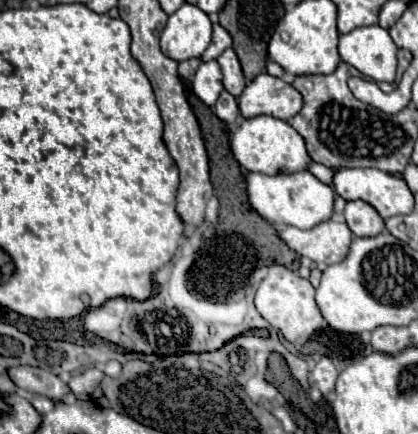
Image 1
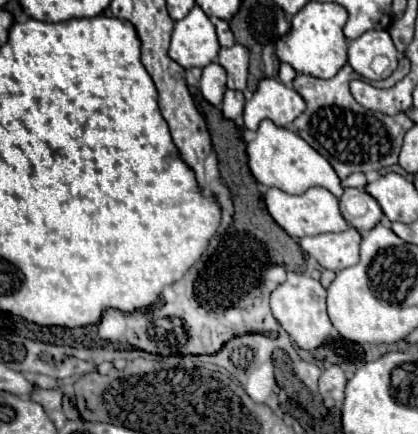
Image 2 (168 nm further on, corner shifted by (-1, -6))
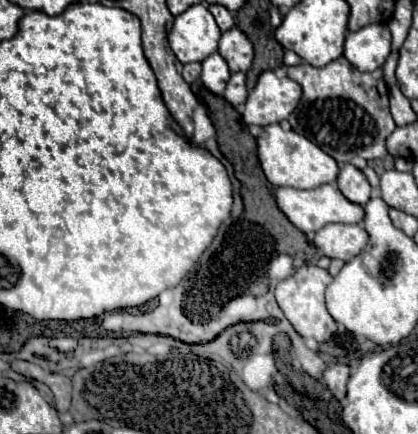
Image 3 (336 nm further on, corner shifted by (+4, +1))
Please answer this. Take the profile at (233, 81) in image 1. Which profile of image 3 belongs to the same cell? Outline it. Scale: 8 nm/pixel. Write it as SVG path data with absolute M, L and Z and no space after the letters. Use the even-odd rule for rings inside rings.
M238 27L222 33L218 53L226 59L230 73L238 73L238 71L246 73L254 59L254 49L252 49L248 37Z

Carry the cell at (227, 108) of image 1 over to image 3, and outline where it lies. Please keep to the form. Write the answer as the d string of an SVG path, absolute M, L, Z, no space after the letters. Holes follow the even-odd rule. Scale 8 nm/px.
M232 73L228 83L226 83L226 91L224 91L224 99L232 105L238 107L246 101L248 91L246 91L246 75L244 73Z

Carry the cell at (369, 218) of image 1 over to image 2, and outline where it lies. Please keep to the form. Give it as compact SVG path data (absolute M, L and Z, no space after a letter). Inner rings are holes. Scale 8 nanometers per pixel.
M345 188L339 202L343 218L357 230L371 230L383 220L377 200L361 188Z

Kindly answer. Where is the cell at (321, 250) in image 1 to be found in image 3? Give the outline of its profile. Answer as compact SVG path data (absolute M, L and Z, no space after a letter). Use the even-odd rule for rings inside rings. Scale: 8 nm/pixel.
M330 223L316 231L312 243L322 255L330 259L350 261L362 251L362 245L366 245L366 229L358 223L356 225Z

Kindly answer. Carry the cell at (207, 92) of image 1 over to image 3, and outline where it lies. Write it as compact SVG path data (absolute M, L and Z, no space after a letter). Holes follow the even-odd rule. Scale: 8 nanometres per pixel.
M212 53L208 59L202 61L202 83L208 91L212 91L214 95L222 95L224 93L224 87L226 87L226 81L230 77L230 71L228 71L228 65L226 61L220 57L220 53Z

